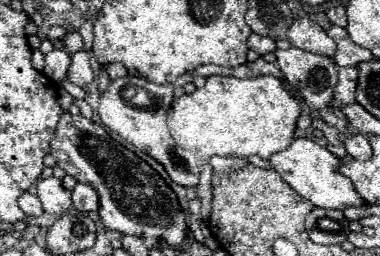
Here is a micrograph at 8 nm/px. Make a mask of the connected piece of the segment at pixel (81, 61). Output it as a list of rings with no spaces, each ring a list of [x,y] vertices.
[[[80,50],[76,54],[72,54],[72,64],[68,68],[68,80],[78,84],[78,86],[86,86],[94,80],[94,72],[90,68],[90,52],[88,50]]]

